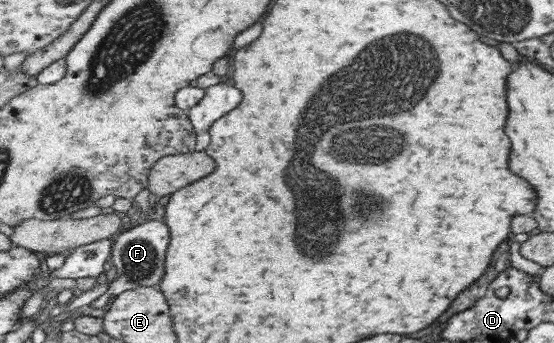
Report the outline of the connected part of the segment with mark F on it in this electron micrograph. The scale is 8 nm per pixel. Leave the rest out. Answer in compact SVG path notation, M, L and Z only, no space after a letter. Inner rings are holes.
M148 221L121 232L114 243L111 257L119 277L109 284L107 293L115 297L141 287L159 287L161 281L164 280L166 257L171 243L172 230L165 221Z

